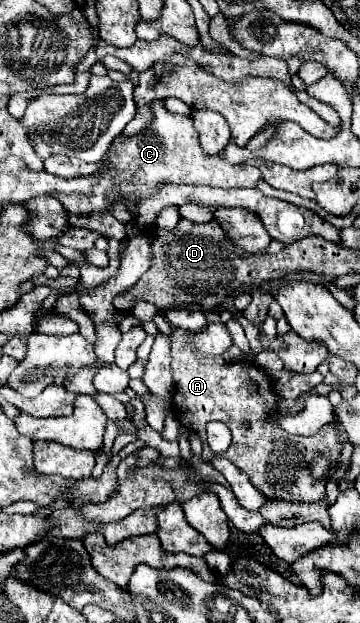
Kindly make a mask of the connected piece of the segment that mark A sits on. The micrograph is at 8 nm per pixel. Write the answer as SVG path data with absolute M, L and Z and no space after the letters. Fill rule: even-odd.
M173 330L171 334L171 370L173 370L173 380L175 380L175 394L173 394L173 404L171 410L175 414L175 418L179 420L179 424L183 424L185 428L193 430L199 434L201 442L203 442L203 456L209 458L209 446L205 440L205 426L211 420L219 420L223 422L231 434L233 434L233 442L229 446L229 450L225 450L225 458L231 460L241 472L245 472L251 480L251 484L269 500L289 500L289 502L317 502L321 498L325 498L325 480L327 474L323 474L321 478L313 476L313 462L317 460L319 452L321 456L325 456L325 460L329 462L329 468L335 468L337 458L341 454L341 446L337 442L337 432L333 428L333 424L325 424L317 434L313 436L297 436L297 434L289 434L283 428L279 428L279 424L275 422L275 416L281 414L279 410L279 396L275 392L275 384L271 380L271 376L257 364L247 364L247 362L225 362L221 356L217 358L205 358L195 354L187 342L185 342L185 334L187 330ZM243 424L249 424L249 428L245 430Z

